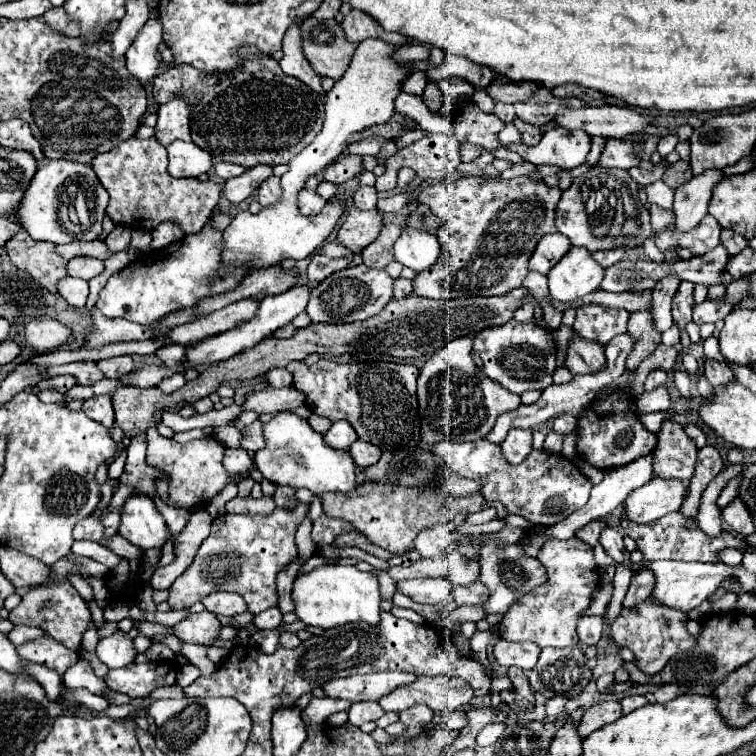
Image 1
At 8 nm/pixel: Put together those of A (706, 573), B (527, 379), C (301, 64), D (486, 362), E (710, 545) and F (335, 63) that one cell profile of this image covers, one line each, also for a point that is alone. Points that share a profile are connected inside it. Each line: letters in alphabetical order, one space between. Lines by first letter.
A
B D
C
E
F

